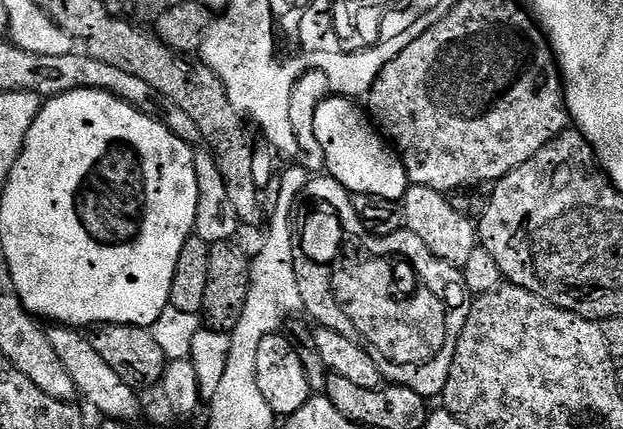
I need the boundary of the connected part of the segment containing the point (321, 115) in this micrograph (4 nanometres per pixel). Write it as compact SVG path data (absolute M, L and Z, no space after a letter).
M330 95L315 111L315 139L319 139L319 147L323 147L328 176L334 177L350 194L362 193L404 202L405 192L410 187L405 164L387 147L386 138L368 112L357 105L360 104L356 100Z

